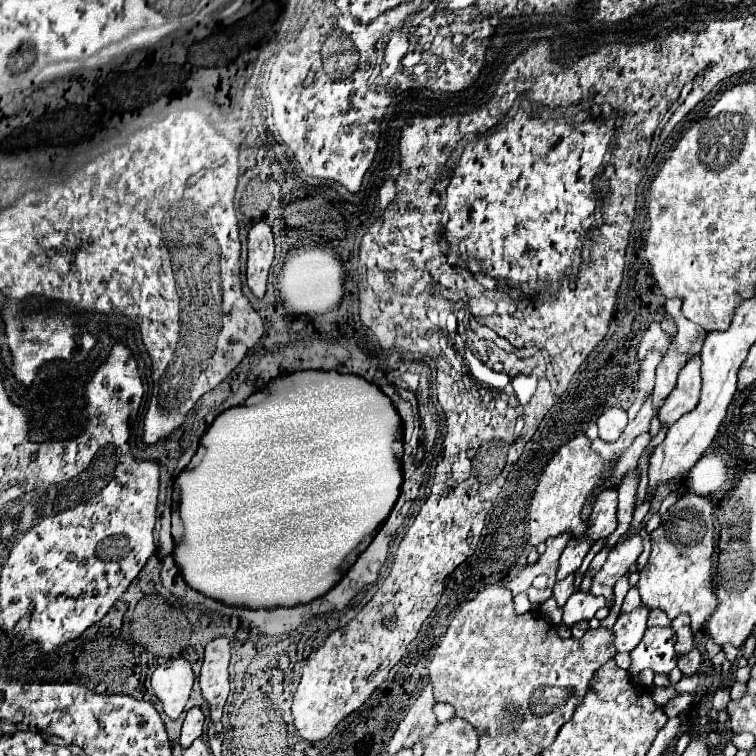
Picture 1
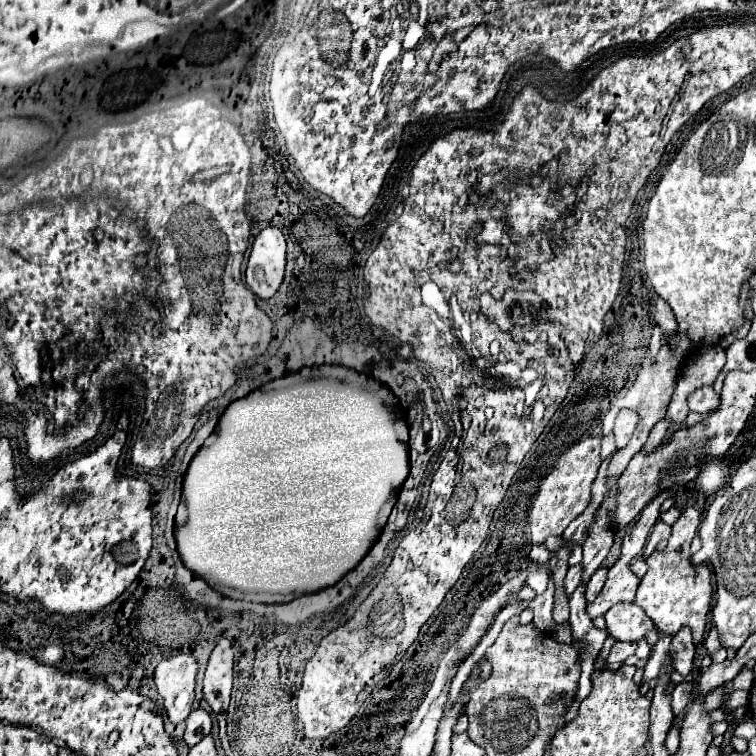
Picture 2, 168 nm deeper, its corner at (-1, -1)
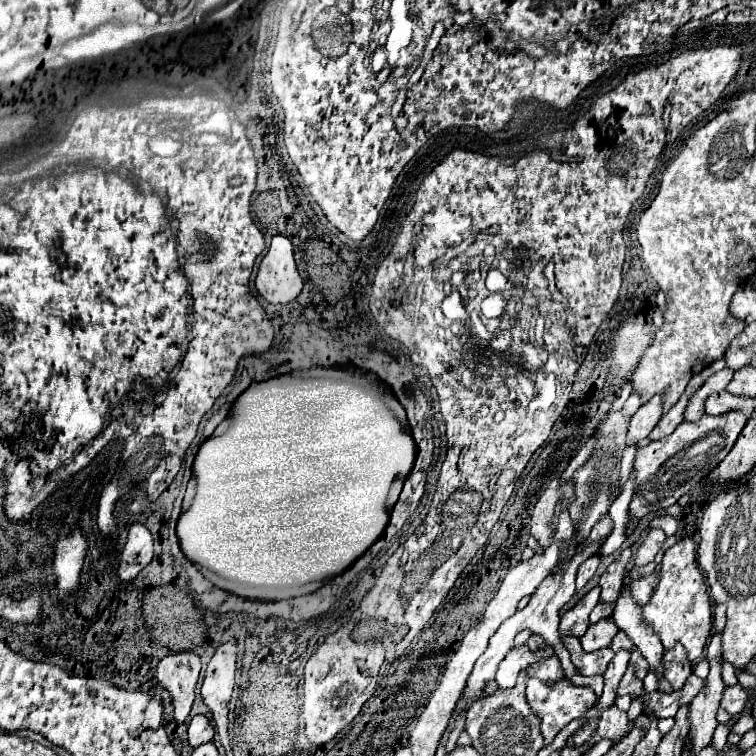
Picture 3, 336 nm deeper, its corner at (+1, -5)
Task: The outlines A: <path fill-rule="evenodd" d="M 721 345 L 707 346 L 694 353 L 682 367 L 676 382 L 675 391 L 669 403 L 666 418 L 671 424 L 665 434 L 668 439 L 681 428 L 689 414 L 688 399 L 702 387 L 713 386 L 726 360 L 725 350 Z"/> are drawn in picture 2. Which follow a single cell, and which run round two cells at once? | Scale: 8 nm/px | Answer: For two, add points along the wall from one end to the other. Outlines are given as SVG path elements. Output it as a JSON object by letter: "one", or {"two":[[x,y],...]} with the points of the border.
{"A":"one"}

